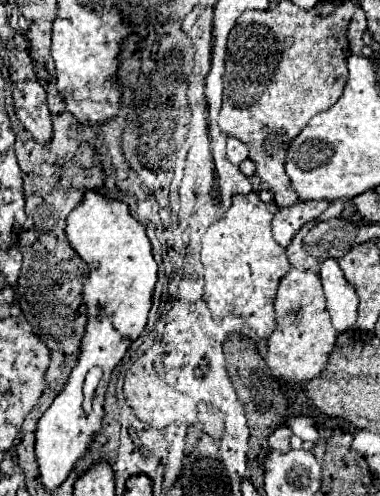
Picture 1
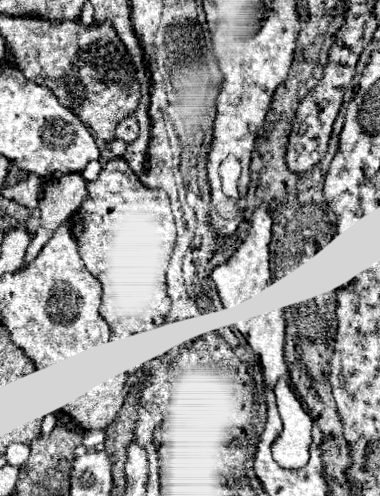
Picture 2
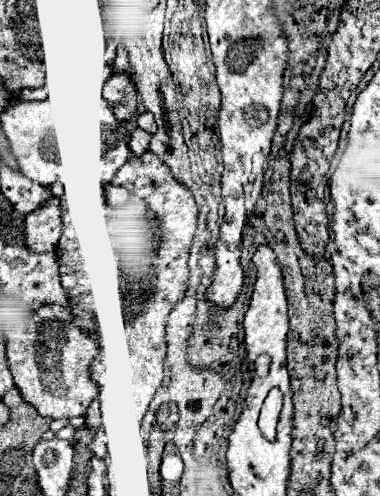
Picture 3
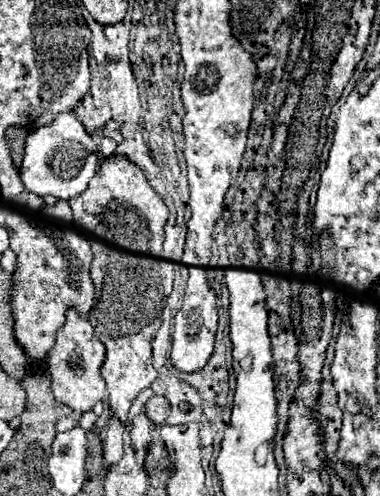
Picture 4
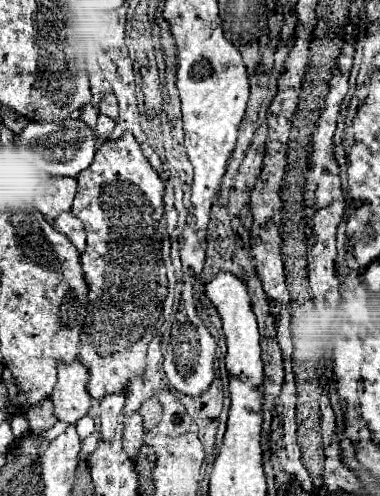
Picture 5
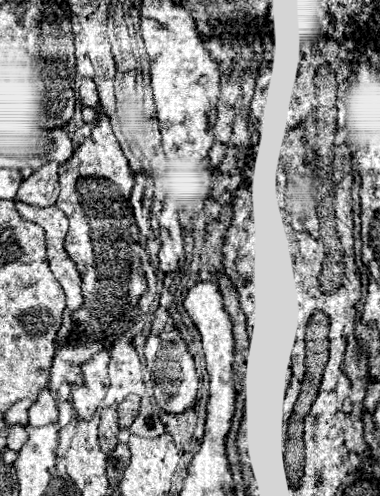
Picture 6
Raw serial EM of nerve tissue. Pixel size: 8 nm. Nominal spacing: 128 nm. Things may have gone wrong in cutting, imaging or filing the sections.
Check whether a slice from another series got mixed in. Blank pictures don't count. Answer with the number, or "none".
none

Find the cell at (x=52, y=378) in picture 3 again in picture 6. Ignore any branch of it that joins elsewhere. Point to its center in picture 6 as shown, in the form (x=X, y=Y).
(x=44, y=412)

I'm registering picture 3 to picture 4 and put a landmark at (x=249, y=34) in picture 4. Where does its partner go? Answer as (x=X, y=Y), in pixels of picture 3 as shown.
(x=265, y=22)

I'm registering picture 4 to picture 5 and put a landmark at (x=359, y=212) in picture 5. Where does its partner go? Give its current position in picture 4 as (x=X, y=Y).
(x=352, y=232)

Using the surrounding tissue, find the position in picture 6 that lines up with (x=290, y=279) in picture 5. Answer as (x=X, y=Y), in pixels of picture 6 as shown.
(x=312, y=280)

